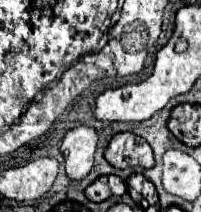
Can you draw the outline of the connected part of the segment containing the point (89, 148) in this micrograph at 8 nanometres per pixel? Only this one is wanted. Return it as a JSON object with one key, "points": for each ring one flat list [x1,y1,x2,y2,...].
{"points":[[81,125,65,133,61,153,65,157,65,171,69,179,83,181,91,173,95,149,97,149,95,129]]}

